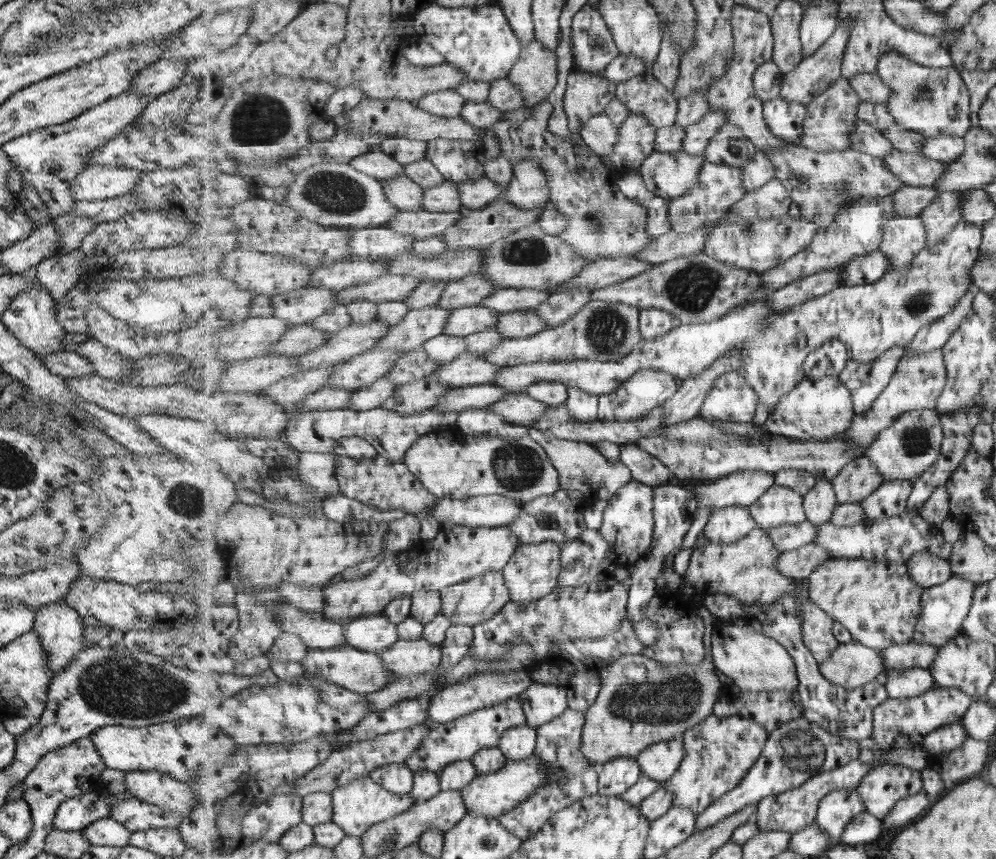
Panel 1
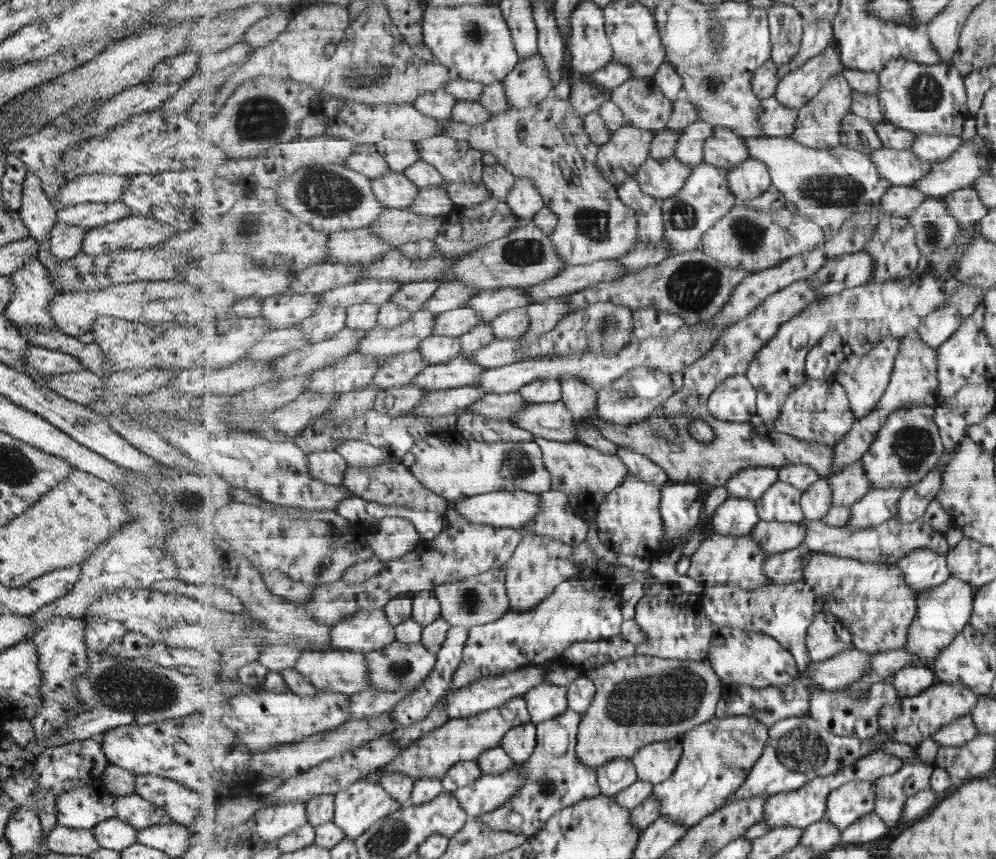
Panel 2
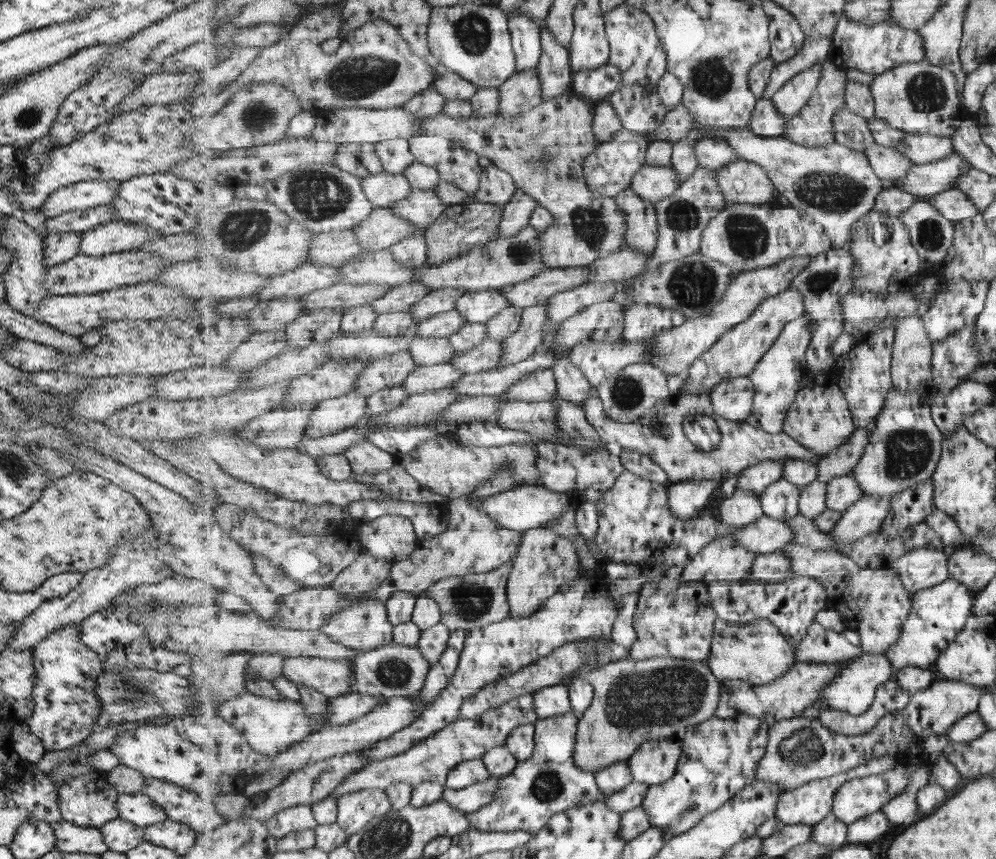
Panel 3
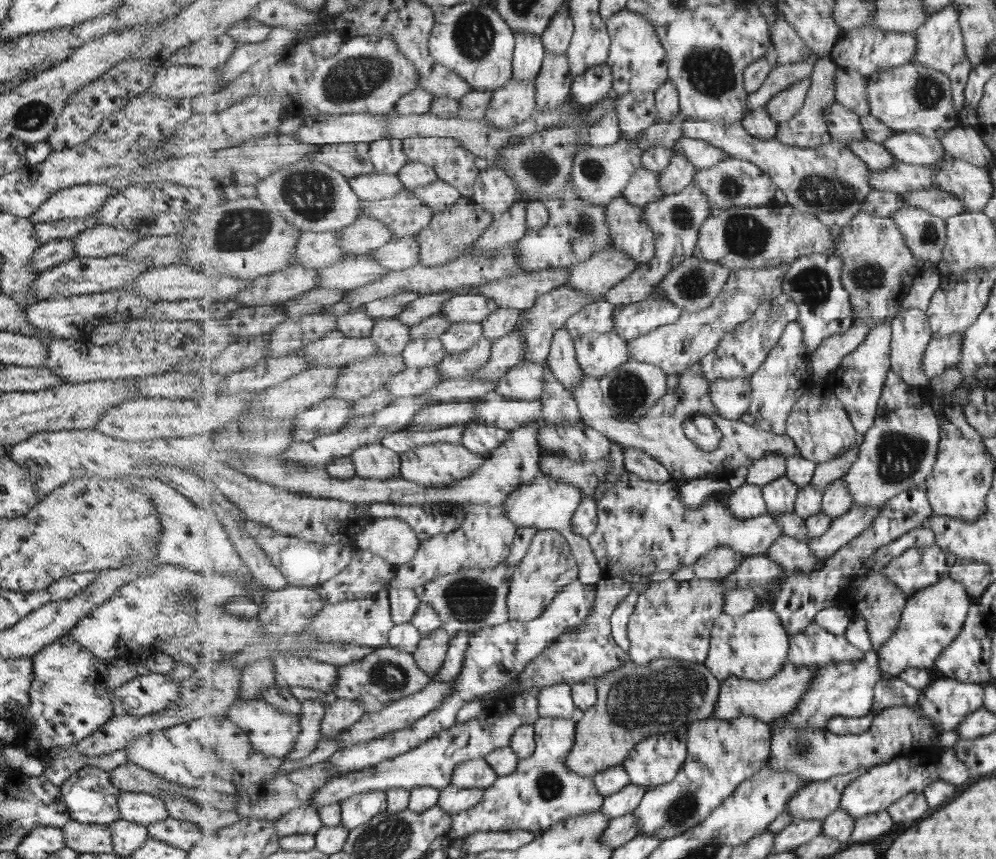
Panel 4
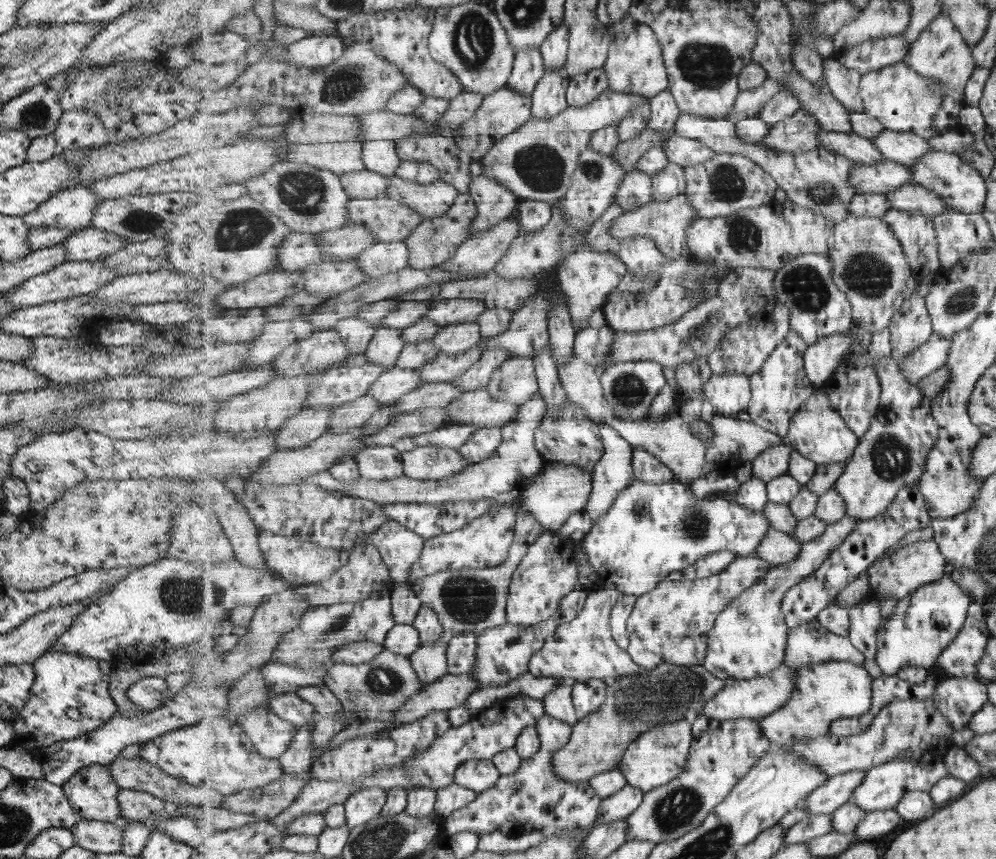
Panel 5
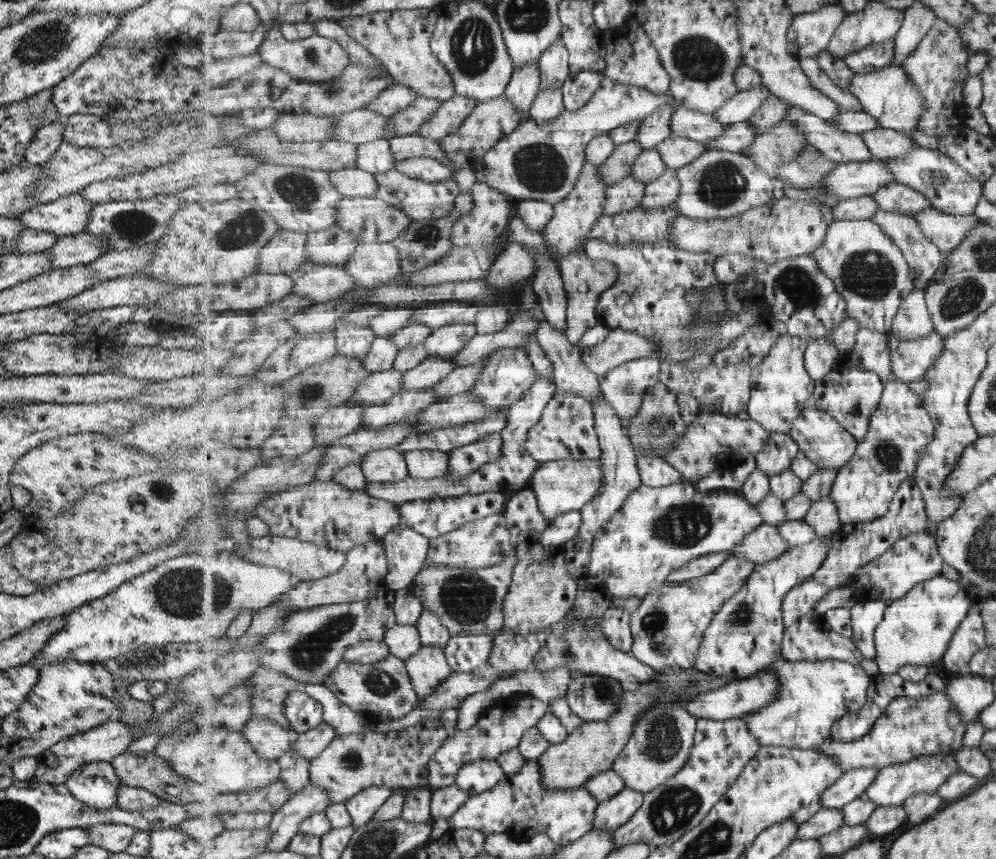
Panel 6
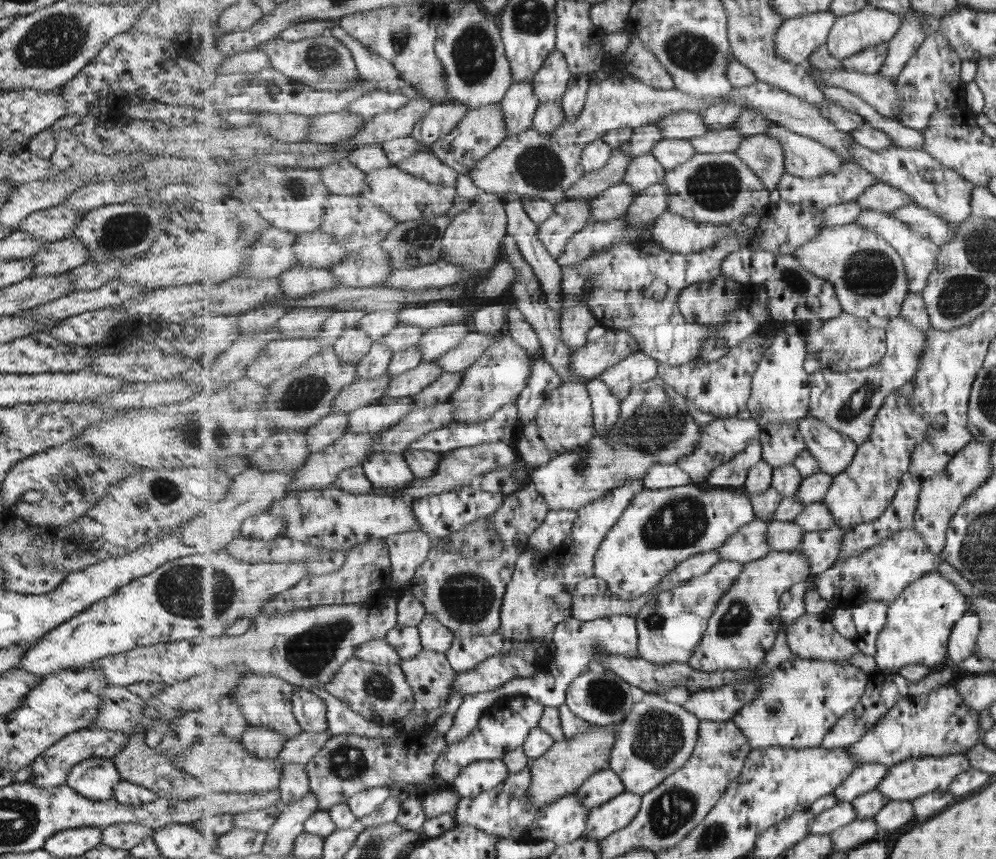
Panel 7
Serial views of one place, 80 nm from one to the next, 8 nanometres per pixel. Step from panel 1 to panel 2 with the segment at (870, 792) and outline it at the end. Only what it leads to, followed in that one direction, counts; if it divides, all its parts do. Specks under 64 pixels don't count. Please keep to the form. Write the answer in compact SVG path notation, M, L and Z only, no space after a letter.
M903 763L902 767L896 773L876 779L874 792L876 792L878 802L877 805L875 805L874 812L885 820L887 827L902 822L903 816L905 816L904 810L906 808L906 802L913 797L914 794L931 786L931 777L935 768L935 763Z

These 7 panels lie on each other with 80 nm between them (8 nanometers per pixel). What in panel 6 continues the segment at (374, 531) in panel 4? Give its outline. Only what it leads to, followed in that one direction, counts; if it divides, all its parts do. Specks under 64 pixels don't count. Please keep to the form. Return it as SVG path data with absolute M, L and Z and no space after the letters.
M403 524L380 542L389 562L386 585L394 591L408 589L426 566L431 540Z

